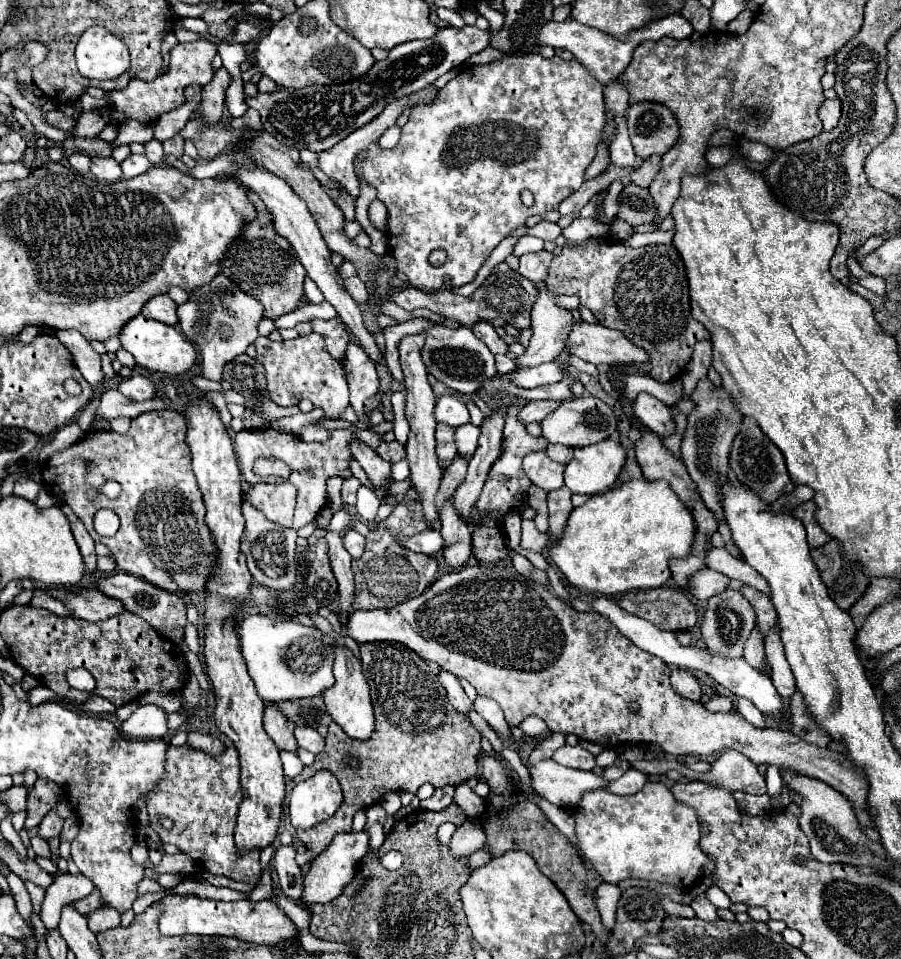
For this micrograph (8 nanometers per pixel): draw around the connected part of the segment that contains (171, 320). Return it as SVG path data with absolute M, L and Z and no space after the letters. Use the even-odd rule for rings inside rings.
M160 294L160 296L150 298L150 302L144 304L142 314L144 314L146 318L164 322L164 324L168 324L168 326L176 326L176 322L178 322L176 302L172 302L168 294Z

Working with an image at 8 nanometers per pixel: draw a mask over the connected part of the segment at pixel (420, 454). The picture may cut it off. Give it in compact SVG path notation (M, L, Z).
M414 334L414 336L406 336L398 342L398 352L400 352L400 364L402 364L402 372L404 372L404 386L408 390L406 396L406 420L410 424L410 434L408 434L408 442L406 442L406 452L408 452L408 462L410 462L410 480L414 484L414 490L418 494L418 502L422 504L422 514L424 520L428 524L428 530L432 528L432 524L438 520L438 512L436 512L436 492L440 486L440 478L442 478L442 468L438 466L438 458L436 458L436 440L434 440L434 430L436 430L436 420L434 420L434 392L428 384L428 374L424 370L424 362L420 362L420 346L422 346L422 334Z

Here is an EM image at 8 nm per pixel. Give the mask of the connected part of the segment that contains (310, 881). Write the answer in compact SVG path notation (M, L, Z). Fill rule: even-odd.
M340 832L334 836L334 840L330 842L330 846L320 852L316 858L312 858L312 862L308 864L308 874L304 876L304 892L298 900L298 904L302 906L310 906L310 904L326 904L330 900L334 900L340 890L352 880L354 876L354 866L358 864L358 860L368 852L368 834L366 832Z

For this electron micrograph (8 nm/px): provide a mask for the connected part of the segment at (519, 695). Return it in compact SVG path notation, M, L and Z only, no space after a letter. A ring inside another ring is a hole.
M502 562L452 570L424 590L420 598L412 598L412 602L404 602L390 610L356 610L348 614L348 622L342 624L342 632L360 644L384 640L406 644L420 658L436 662L440 668L468 680L476 688L478 696L496 700L512 728L520 726L524 718L534 714L540 716L552 732L574 734L580 740L596 742L604 748L658 742L664 752L674 756L708 756L726 748L734 748L748 756L754 764L776 764L782 770L816 778L838 790L854 806L866 808L868 782L864 774L858 774L858 768L852 766L852 762L848 762L840 752L812 746L792 732L772 728L758 730L738 712L712 714L700 702L680 698L670 686L670 668L664 664L664 660L640 650L636 644L624 638L608 622L608 618L596 612L578 612L570 608L548 588L532 582ZM632 702L638 704L638 710L630 710Z

